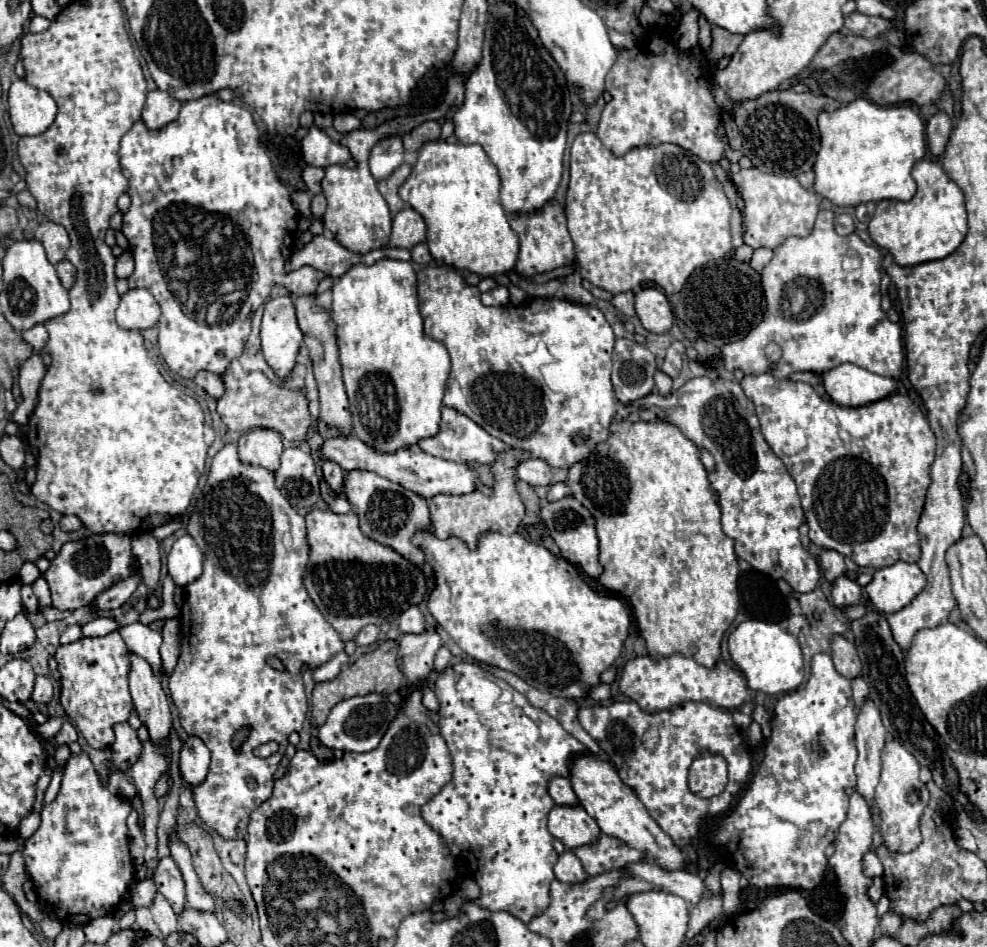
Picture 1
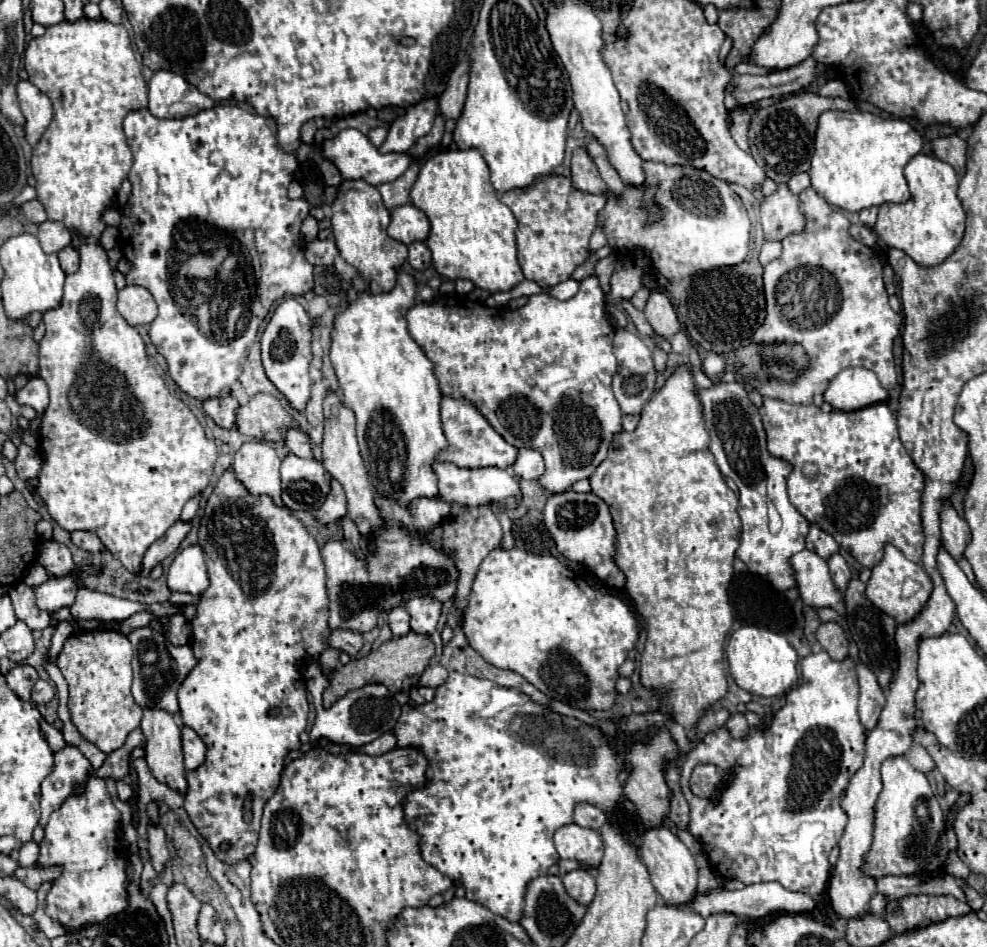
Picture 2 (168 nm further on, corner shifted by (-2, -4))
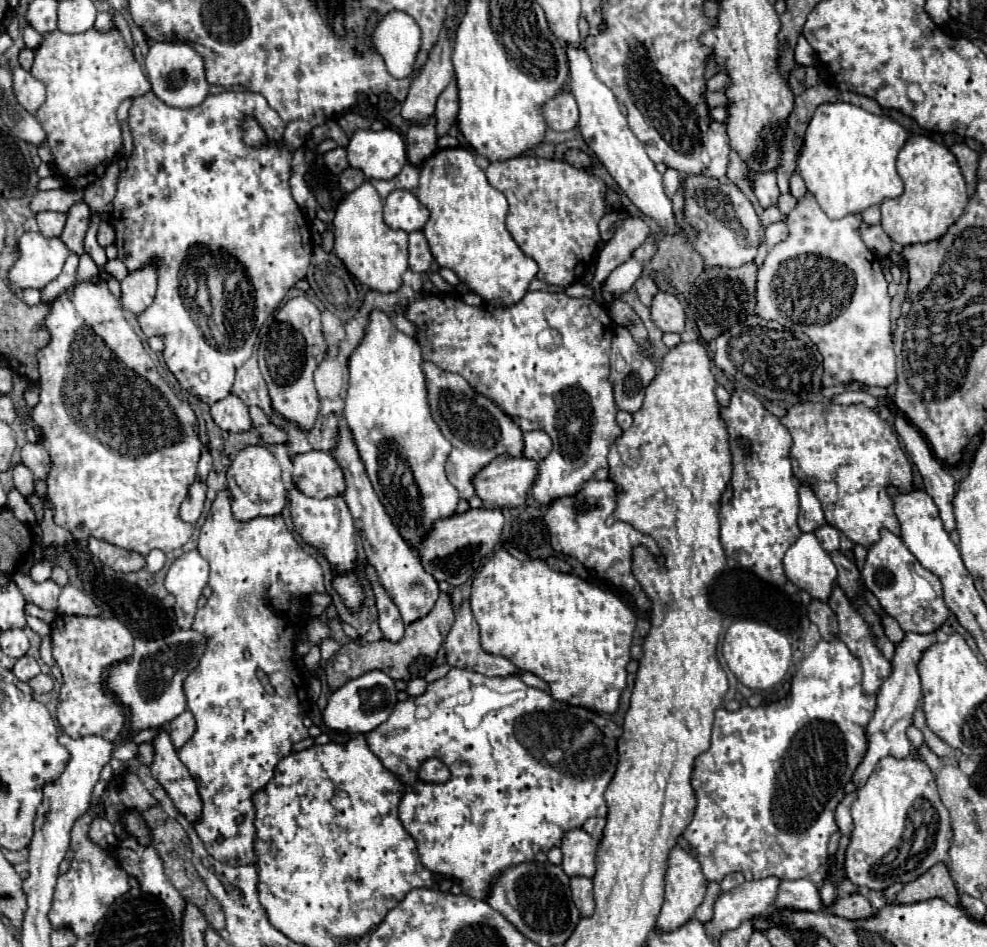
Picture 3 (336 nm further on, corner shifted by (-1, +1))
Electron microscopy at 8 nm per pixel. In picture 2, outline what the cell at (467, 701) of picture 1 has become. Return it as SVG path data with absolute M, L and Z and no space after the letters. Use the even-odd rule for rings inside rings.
M450 672L448 680L442 686L436 688L434 700L416 708L416 712L414 712L416 720L412 720L412 706L408 706L408 704L402 706L402 716L400 716L398 724L394 726L394 734L398 738L398 746L418 746L418 748L422 748L422 752L426 754L426 758L430 762L428 784L422 790L414 790L408 796L406 806L404 806L404 814L406 814L408 824L422 838L420 848L422 848L424 860L430 866L434 866L436 870L440 870L444 876L462 882L464 888L466 888L466 898L468 900L486 906L488 910L492 910L494 914L498 914L498 916L502 916L502 918L506 918L510 922L520 922L520 918L524 914L524 896L526 896L528 884L534 878L538 878L538 876L546 876L548 868L558 858L556 852L554 852L552 834L560 826L572 822L572 810L574 810L574 804L578 804L578 802L590 802L596 808L602 808L604 812L608 812L616 804L616 800L622 794L622 786L620 786L620 782L616 778L616 774L620 770L620 762L616 760L614 750L610 748L610 738L606 738L602 732L582 724L580 720L560 716L560 714L556 714L550 708L542 708L542 706L530 702L528 698L526 698L526 704L524 706L516 706L516 710L504 710L504 712L496 712L496 714L488 716L486 708L490 704L490 694L492 694L490 690L492 688L494 688L494 682L490 682L490 680L468 676L468 674L460 674L460 672Z

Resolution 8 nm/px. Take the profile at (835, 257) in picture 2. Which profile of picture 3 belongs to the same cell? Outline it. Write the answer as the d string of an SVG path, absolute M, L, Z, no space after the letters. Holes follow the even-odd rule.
M807 193L803 199L799 199L799 203L797 203L797 207L787 215L787 225L789 225L789 237L785 239L785 241L781 241L781 243L777 243L775 247L771 247L769 249L769 255L767 255L767 259L765 259L765 263L763 263L763 267L759 269L759 273L757 273L757 289L755 289L755 299L757 299L757 305L755 305L755 313L757 315L761 315L763 319L775 319L775 321L779 321L781 325L785 325L785 327L793 327L793 329L801 329L805 335L809 335L809 339L819 347L819 351L821 351L821 355L823 355L823 367L825 367L825 375L823 375L823 385L825 387L829 387L829 385L835 385L835 383L845 383L845 379L861 379L861 383L865 383L865 385L869 385L869 387L873 387L873 385L877 385L877 387L889 387L891 383L895 383L895 351L893 351L893 333L891 333L891 297L889 297L889 293L887 293L887 279L885 279L885 275L883 275L883 269L881 269L881 263L879 263L879 259L865 247L865 243L861 241L861 235L859 235L859 227L861 227L861 219L857 217L857 215L847 215L847 217L843 217L841 221L833 221L833 219L829 219L827 217L827 213L819 207L819 203L815 201L815 197L811 195L811 193ZM825 299L831 299L831 311L827 313L827 309L821 309L821 315L819 315L819 309L815 309L815 303L817 301L825 301Z

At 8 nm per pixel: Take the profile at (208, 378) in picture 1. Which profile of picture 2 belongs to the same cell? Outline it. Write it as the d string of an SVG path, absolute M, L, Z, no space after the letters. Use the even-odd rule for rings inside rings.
M232 394L204 400L206 414L222 428L236 428L236 424L234 424L236 408L238 408L238 400Z

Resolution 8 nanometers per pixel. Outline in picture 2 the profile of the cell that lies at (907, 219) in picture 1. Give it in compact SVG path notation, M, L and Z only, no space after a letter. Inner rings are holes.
M926 154L914 156L904 168L904 176L912 190L912 198L904 204L882 204L874 232L880 242L888 248L906 252L916 264L936 266L958 248L964 236L966 214L956 196L958 176L950 164Z

